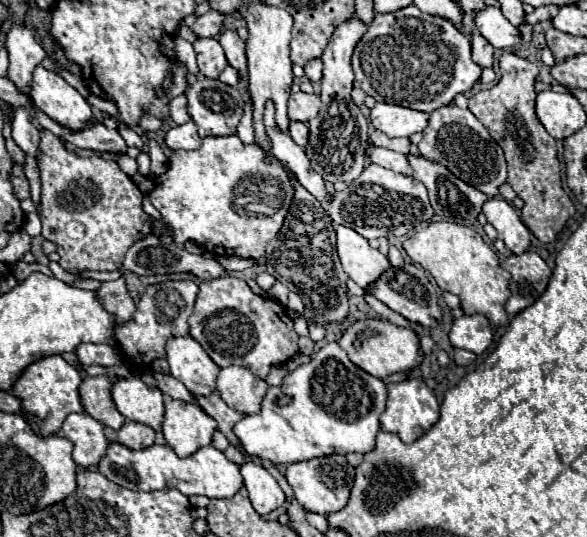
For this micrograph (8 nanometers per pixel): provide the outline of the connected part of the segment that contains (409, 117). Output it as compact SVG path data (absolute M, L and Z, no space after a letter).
M376 103L370 111L372 125L386 133L388 137L410 137L418 131L424 131L430 115L424 111L414 111L402 105Z

